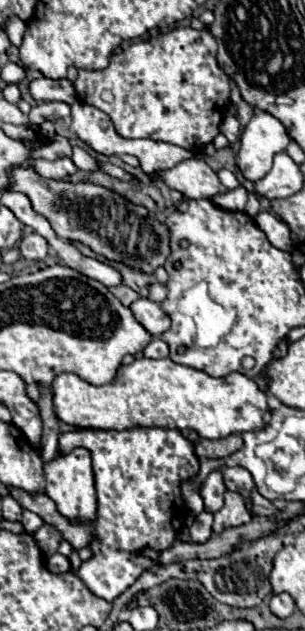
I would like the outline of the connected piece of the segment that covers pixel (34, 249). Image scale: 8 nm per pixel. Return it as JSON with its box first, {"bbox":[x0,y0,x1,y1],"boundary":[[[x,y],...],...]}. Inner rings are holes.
{"bbox":[20,232,48,260],"boundary":[[[32,232],[22,238],[20,252],[26,260],[42,260],[48,256],[48,242],[40,234]]]}

